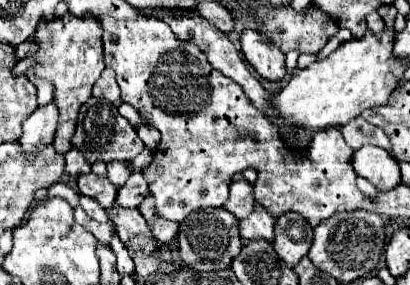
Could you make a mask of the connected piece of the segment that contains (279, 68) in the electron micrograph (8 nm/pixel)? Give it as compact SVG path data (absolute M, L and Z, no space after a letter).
M248 29L240 35L242 53L246 61L256 69L256 73L268 81L278 81L286 75L282 51L268 41L262 33Z

